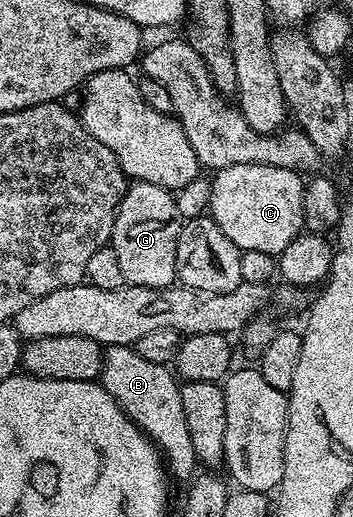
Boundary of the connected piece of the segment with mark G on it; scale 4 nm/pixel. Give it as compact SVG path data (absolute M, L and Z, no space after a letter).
M150 181L129 182L116 213L110 240L125 284L133 287L171 287L177 282L178 237L185 222L178 213L173 192Z

